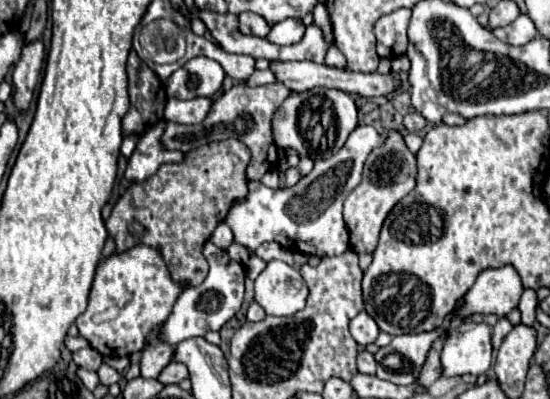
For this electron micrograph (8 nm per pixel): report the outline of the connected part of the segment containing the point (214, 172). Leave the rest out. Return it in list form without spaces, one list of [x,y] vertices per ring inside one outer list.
[[[240,139],[212,141],[184,153],[180,163],[166,163],[146,181],[130,185],[124,193],[126,201],[120,197],[106,221],[108,233],[116,239],[116,251],[136,243],[152,245],[160,249],[174,281],[200,285],[208,275],[208,261],[202,257],[204,243],[226,219],[230,207],[248,197],[248,163],[250,149]]]

